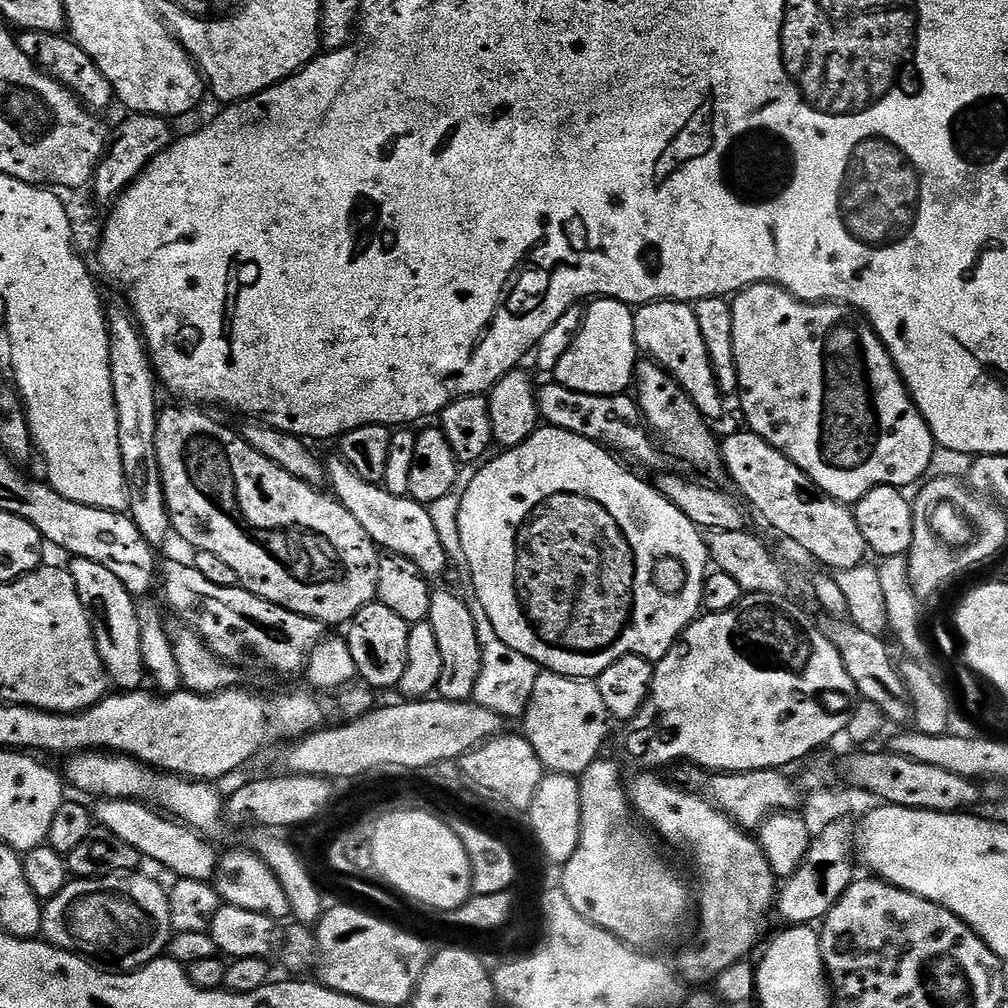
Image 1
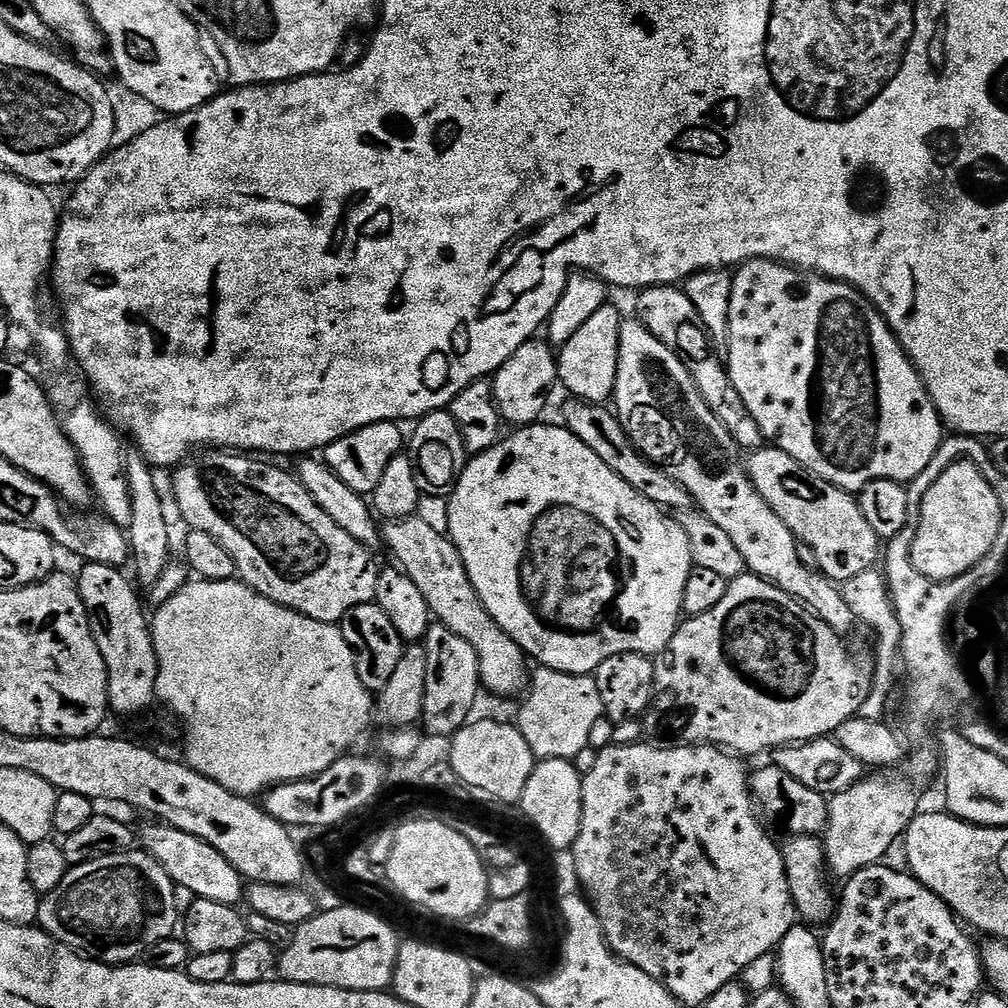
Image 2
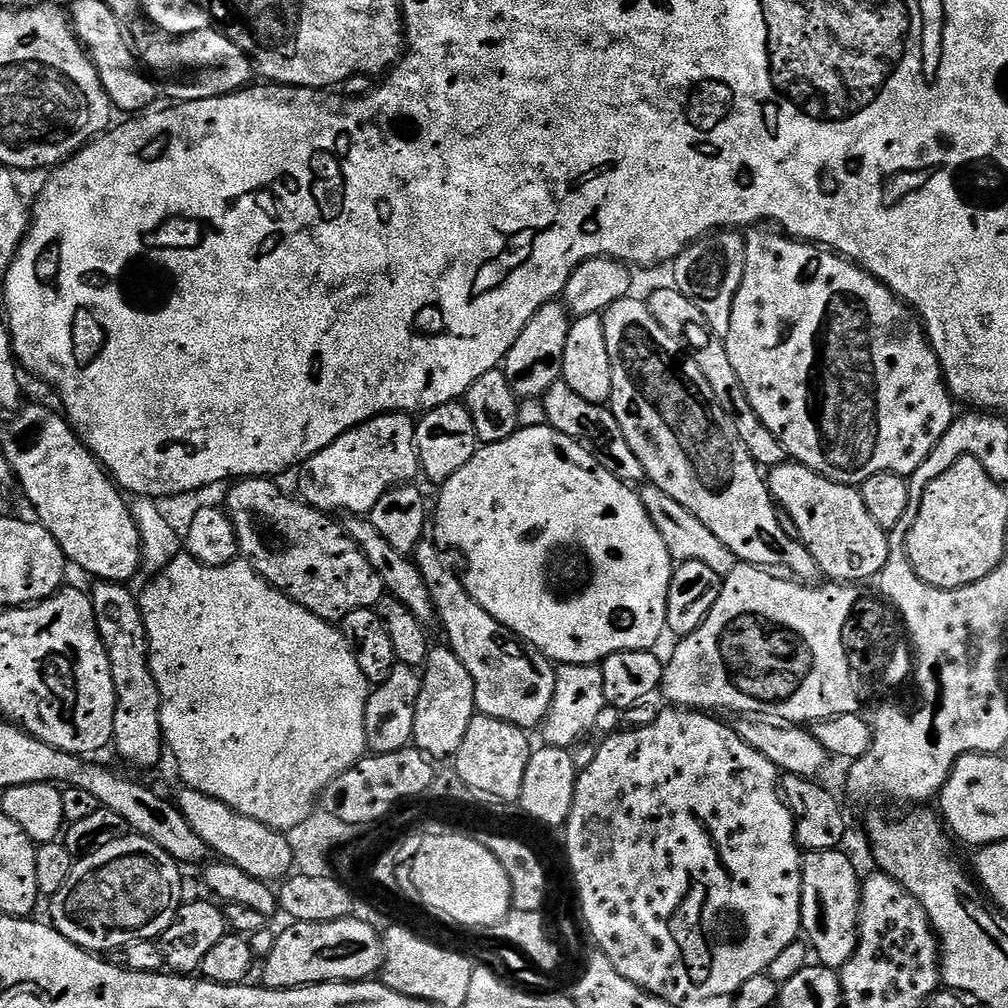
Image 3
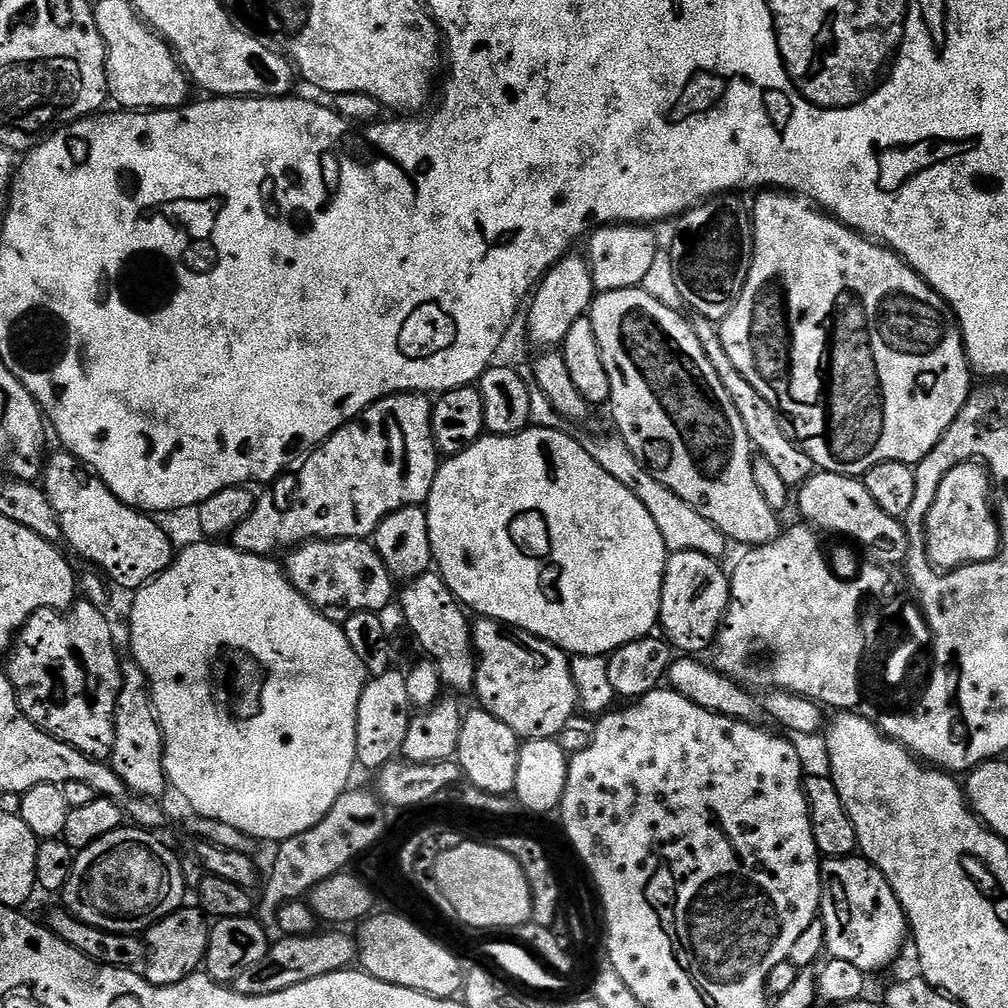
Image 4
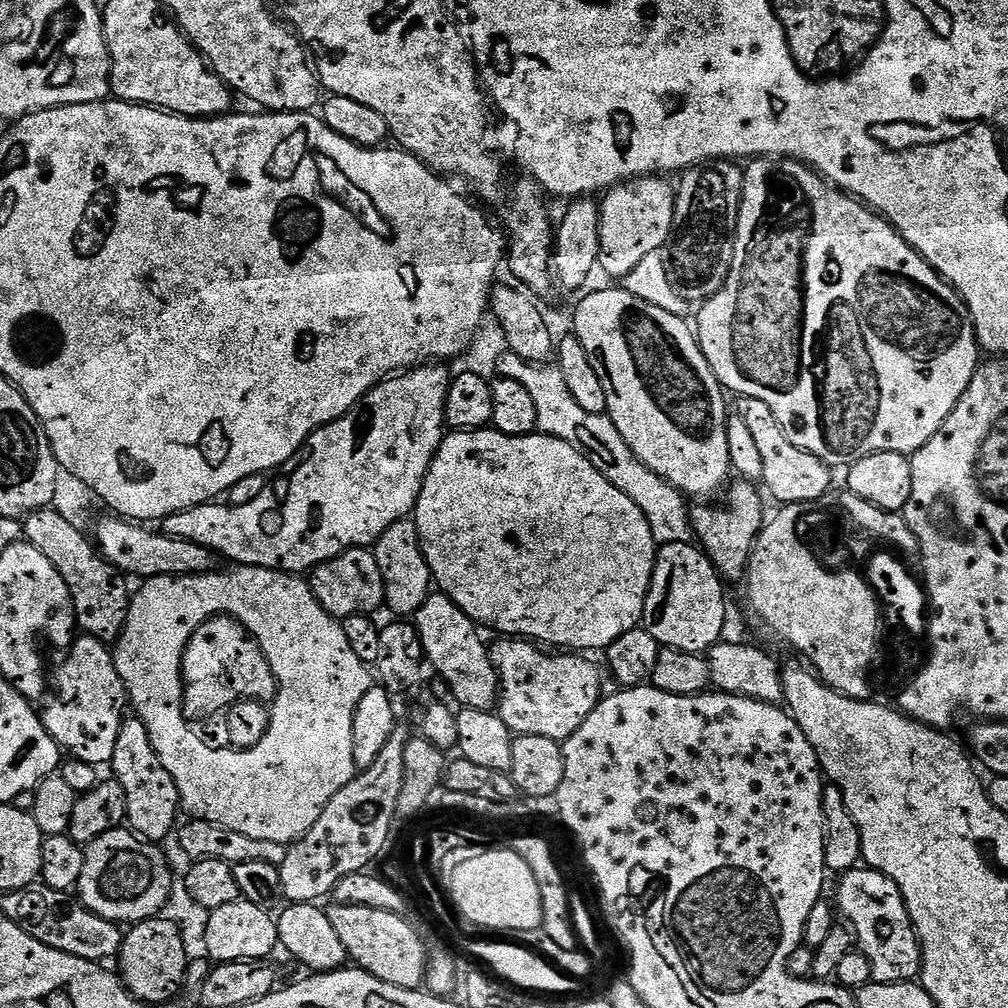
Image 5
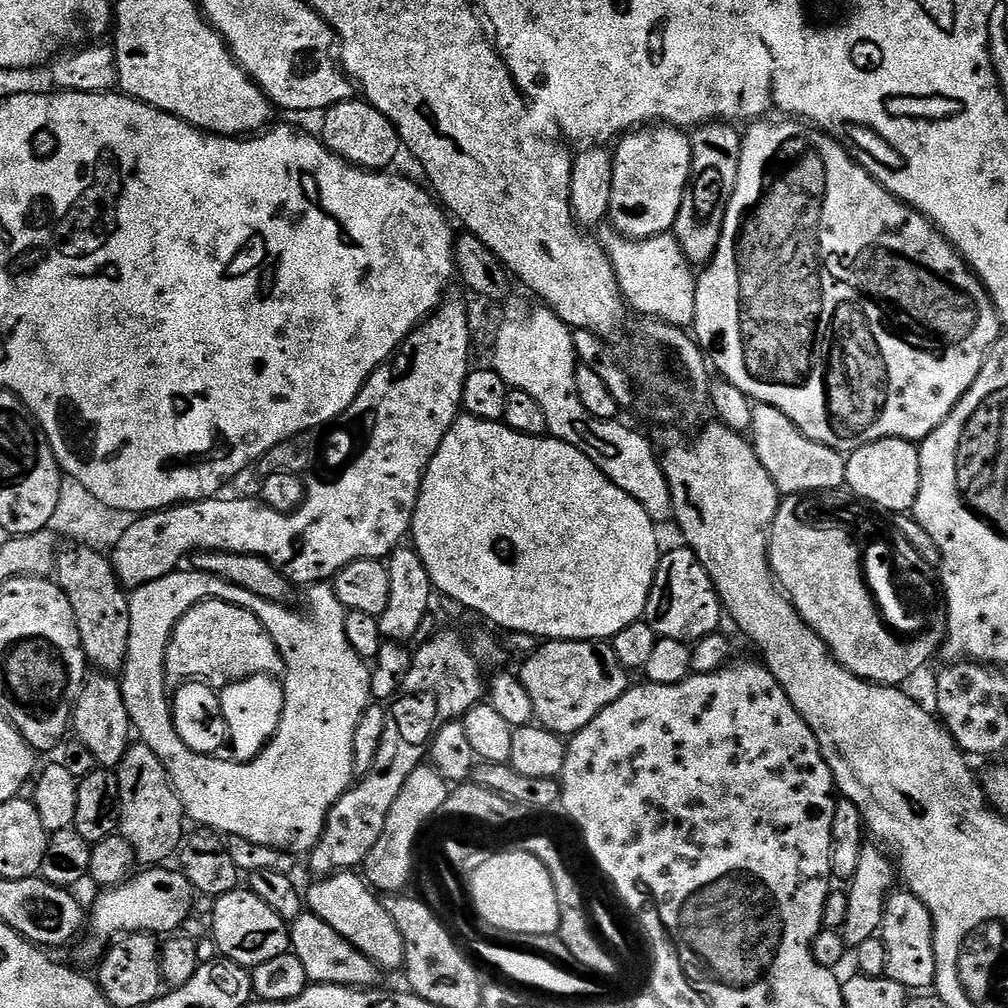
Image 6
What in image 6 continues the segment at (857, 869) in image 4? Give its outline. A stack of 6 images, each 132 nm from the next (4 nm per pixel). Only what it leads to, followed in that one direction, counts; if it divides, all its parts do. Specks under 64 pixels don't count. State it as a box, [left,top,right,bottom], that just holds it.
[878,890,936,990]

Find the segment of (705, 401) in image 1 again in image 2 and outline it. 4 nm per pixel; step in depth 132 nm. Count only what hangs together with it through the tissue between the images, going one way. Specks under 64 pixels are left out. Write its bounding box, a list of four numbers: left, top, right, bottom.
[640,286,766,450]

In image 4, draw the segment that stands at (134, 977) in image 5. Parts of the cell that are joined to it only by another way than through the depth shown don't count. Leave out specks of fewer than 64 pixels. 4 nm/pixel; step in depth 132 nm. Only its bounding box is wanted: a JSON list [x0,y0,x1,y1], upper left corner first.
[142,906,209,986]

